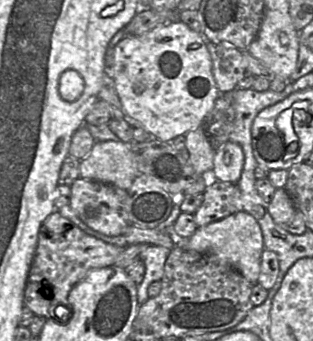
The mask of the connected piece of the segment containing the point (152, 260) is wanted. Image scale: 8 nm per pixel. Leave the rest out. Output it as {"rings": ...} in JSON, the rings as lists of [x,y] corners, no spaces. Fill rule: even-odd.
{"rings":[[[149,245],[144,249],[142,261],[145,264],[145,273],[137,291],[139,305],[149,299],[148,288],[150,284],[162,279],[170,252],[171,249],[154,245]]]}

